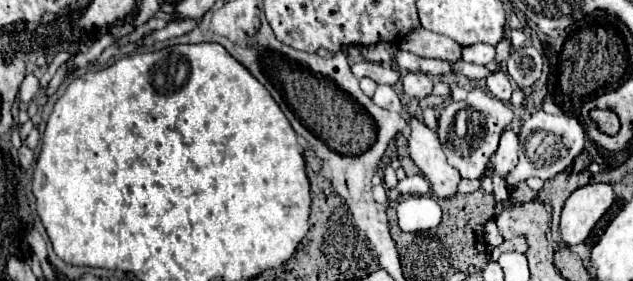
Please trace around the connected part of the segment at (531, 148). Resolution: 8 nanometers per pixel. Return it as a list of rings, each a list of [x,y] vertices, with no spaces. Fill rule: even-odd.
[[[538,110],[528,120],[524,120],[518,138],[520,138],[520,162],[514,168],[514,172],[506,178],[510,186],[518,184],[520,180],[528,180],[532,176],[550,180],[556,174],[564,172],[574,162],[574,158],[582,152],[586,134],[576,118],[552,116],[552,114],[546,114],[544,110]]]

